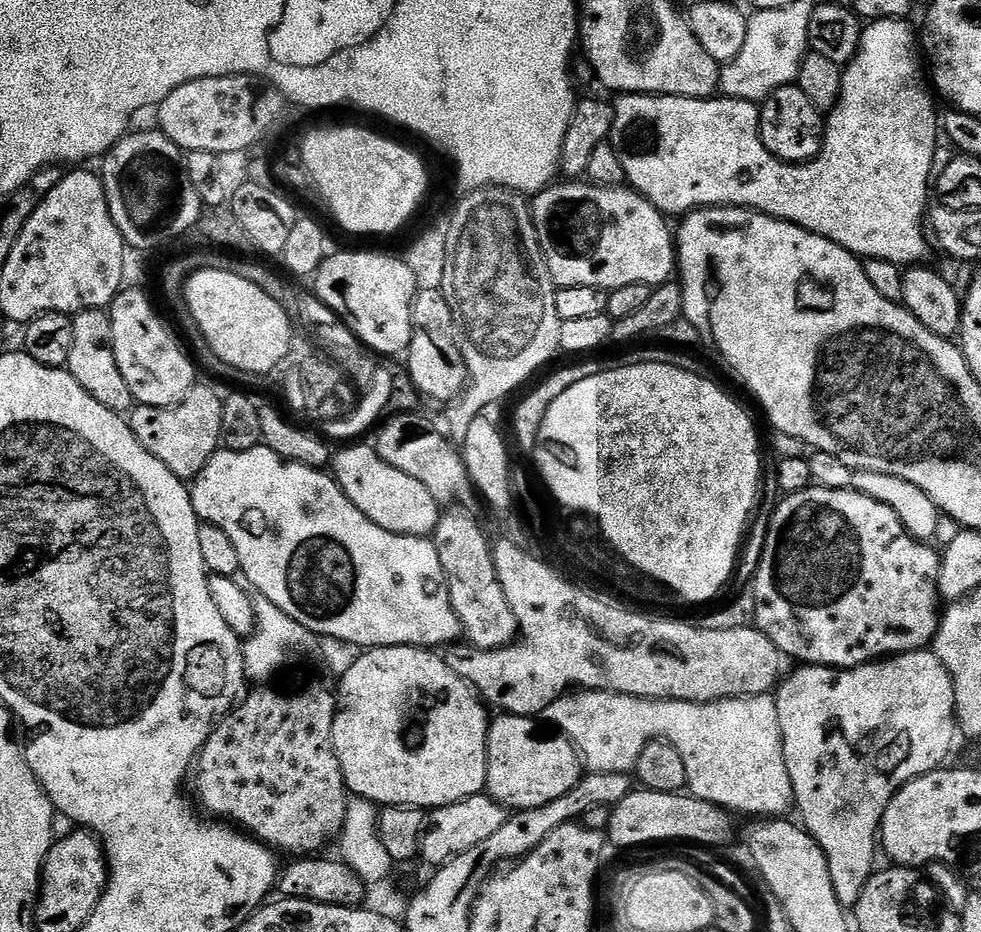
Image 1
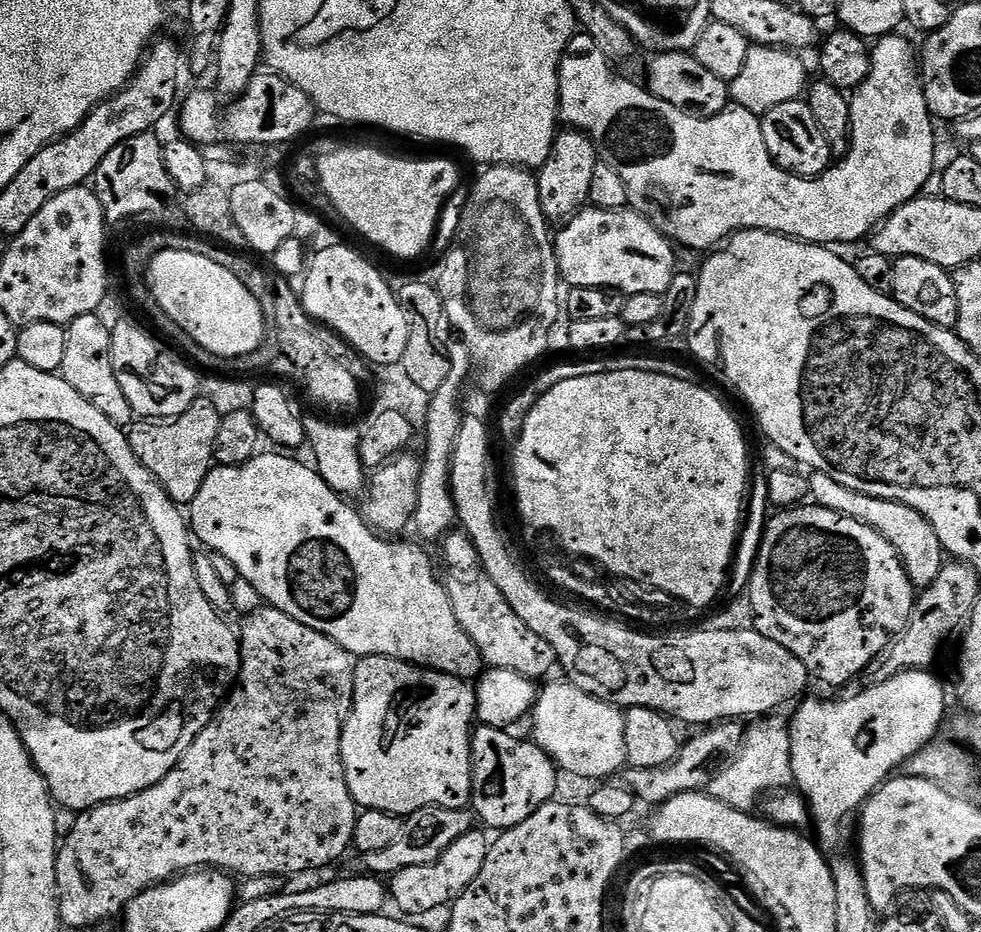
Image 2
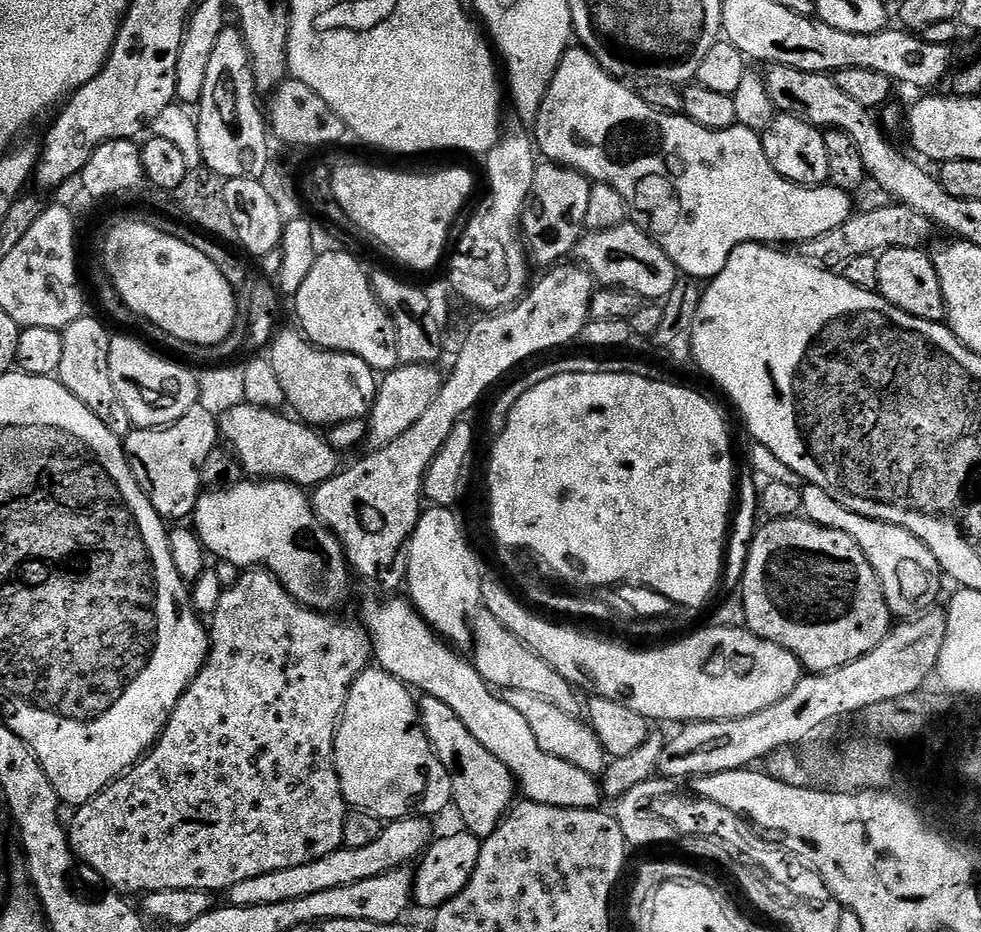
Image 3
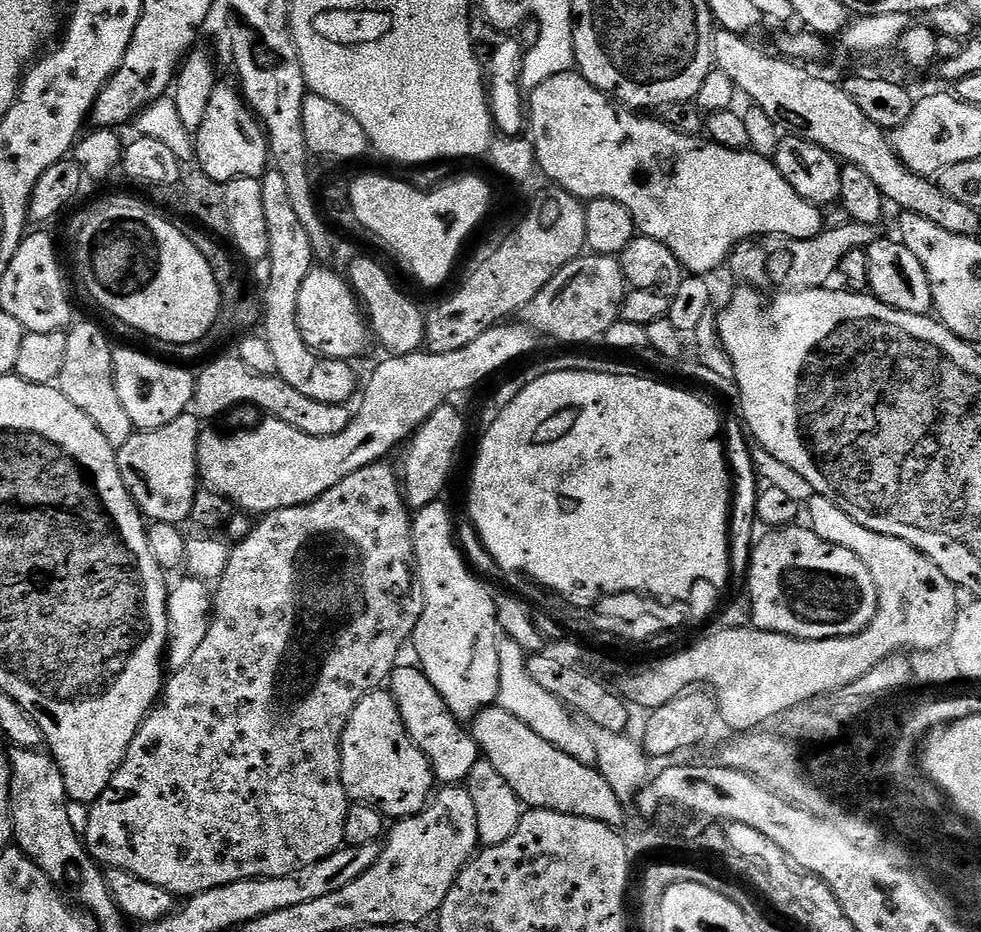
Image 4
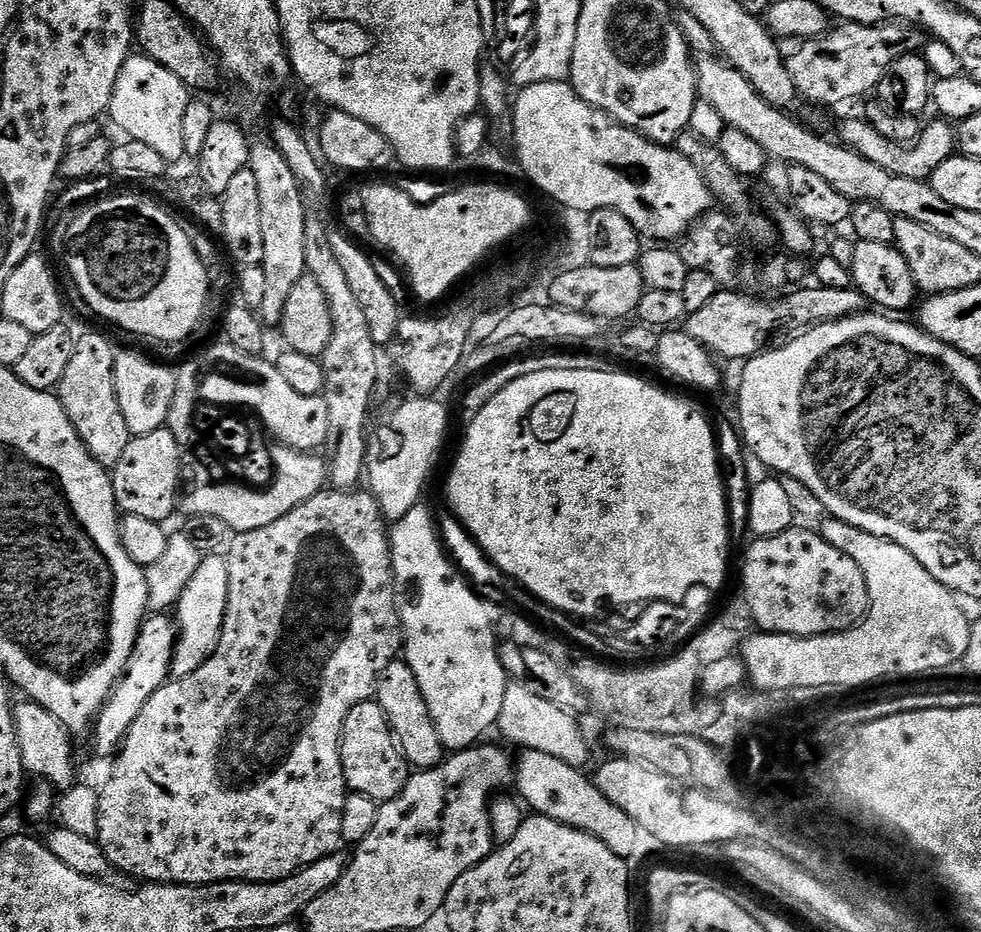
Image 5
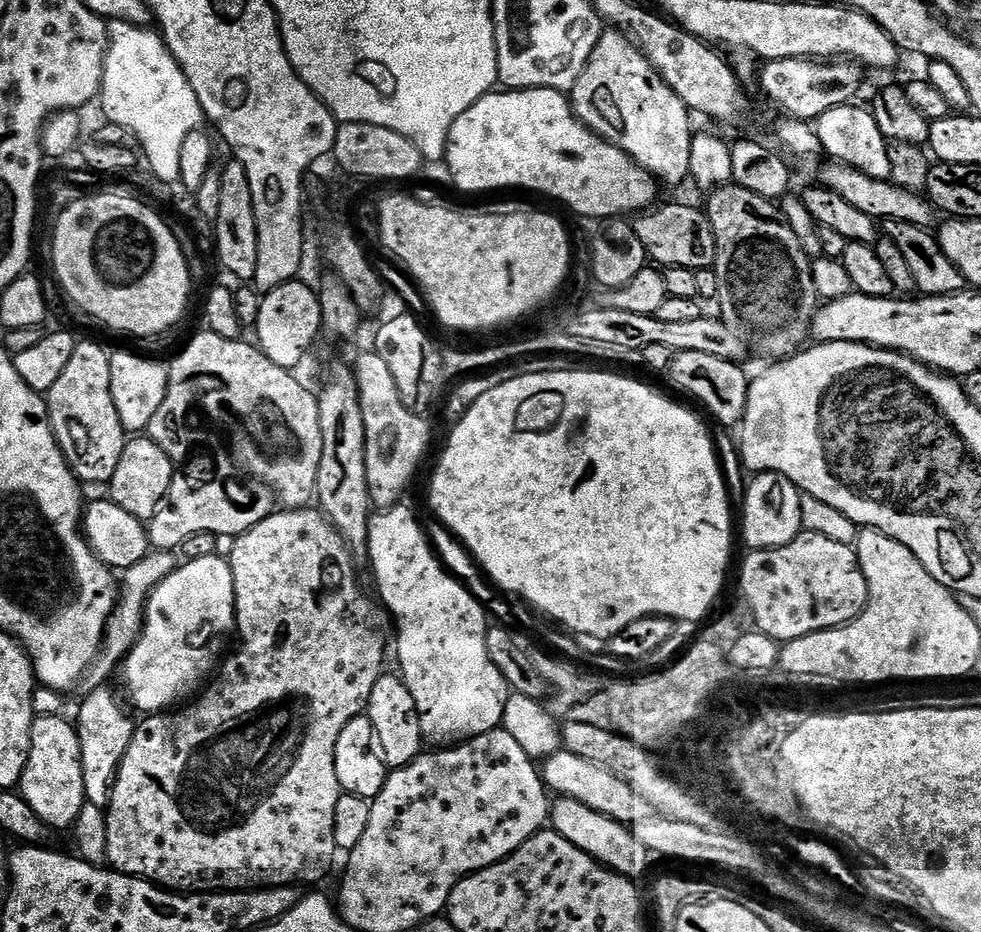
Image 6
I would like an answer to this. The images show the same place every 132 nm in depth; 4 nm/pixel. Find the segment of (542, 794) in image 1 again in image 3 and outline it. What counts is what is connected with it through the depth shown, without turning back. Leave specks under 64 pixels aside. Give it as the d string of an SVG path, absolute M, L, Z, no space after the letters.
M424 696L418 704L418 720L433 750L452 774L452 799L454 808L464 819L463 827L483 841L494 834L496 827L509 815L512 799L518 796L516 777L490 750L486 750L486 746L482 746L482 742L478 742L478 738L474 738L474 734L470 734L446 702Z

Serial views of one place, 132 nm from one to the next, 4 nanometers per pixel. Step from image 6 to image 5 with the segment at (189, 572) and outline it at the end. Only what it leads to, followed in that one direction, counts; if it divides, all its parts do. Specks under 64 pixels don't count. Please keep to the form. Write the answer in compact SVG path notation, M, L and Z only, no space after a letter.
M208 554L203 557L197 572L186 585L174 605L174 620L178 625L176 651L172 654L173 677L194 674L202 662L208 660L220 641L220 631L226 614L228 597L228 561L223 555Z

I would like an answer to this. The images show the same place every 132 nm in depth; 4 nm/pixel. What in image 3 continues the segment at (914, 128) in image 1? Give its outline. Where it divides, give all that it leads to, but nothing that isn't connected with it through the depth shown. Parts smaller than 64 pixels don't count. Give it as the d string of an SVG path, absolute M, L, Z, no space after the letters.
M583 46L569 47L568 51L564 53L558 70L553 74L551 82L548 83L548 93L544 95L540 113L534 118L534 124L536 124L535 143L545 161L553 164L564 164L567 168L578 170L583 176L587 176L589 180L595 183L614 186L614 190L618 190L618 194L622 194L622 198L626 198L629 209L635 215L636 212L640 215L639 227L647 232L650 239L656 241L659 248L670 257L685 277L697 282L713 280L718 274L722 274L730 254L738 246L743 244L762 244L765 246L792 246L788 244L797 244L800 246L822 234L830 234L830 230L842 226L842 222L846 222L848 217L853 215L853 197L849 193L843 192L841 188L831 186L804 188L800 184L782 178L782 174L778 174L774 170L774 166L770 166L770 162L766 158L764 141L757 129L737 126L726 130L710 130L698 126L683 114L675 116L672 112L663 112L662 109L655 108L650 101L643 100L634 89L627 88L629 85L625 81L611 76L607 67L603 63L600 65L600 63L601 61Z

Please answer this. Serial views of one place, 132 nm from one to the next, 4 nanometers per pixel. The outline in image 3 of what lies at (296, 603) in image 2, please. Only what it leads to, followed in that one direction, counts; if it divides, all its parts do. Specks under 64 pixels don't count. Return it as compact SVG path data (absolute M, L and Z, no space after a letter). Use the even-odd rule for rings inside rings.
M245 478L232 488L222 488L219 490L204 490L201 491L196 510L190 517L191 523L194 525L194 531L204 544L205 553L216 555L217 561L232 563L241 570L252 570L259 566L261 569L267 570L272 575L277 576L283 586L299 604L305 604L306 607L314 609L316 612L325 614L335 613L335 608L340 608L348 600L348 591L352 588L352 576L354 577L353 569L348 563L347 555L344 551L344 546L339 538L332 533L331 528L323 523L319 516L316 515L316 510L313 501L310 499L309 493L301 488L299 484L291 484L289 480L274 480L271 478ZM407 599L404 600L388 600L385 604L380 604L368 612L366 627L369 636L372 637L375 663L409 688L413 690L421 688L424 696L433 696L438 698L438 702L446 702L446 706L450 706L450 710L470 730L470 734L474 734L474 738L478 738L478 742L482 742L486 750L490 750L512 771L519 791L523 795L525 792L531 803L563 808L600 808L602 804L600 802L602 801L601 781L593 773L578 770L578 766L570 766L570 762L562 758L554 758L554 754L546 754L542 746L538 746L538 738L534 738L534 730L530 730L526 718L522 718L522 714L518 714L518 710L514 710L510 702L506 702L493 691L482 678L482 674L478 674L476 665L471 659L459 660L456 657L459 655L453 651L448 641L427 623Z

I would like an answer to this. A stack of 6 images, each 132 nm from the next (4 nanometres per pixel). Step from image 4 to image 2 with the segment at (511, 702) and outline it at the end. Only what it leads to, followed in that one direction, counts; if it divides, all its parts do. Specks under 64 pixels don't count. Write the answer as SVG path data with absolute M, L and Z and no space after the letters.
M545 683L545 688L539 689L536 707L530 713L531 739L556 762L561 773L569 772L584 780L596 780L592 782L607 781L626 764L625 713L615 704L591 696L577 684L563 683Z

